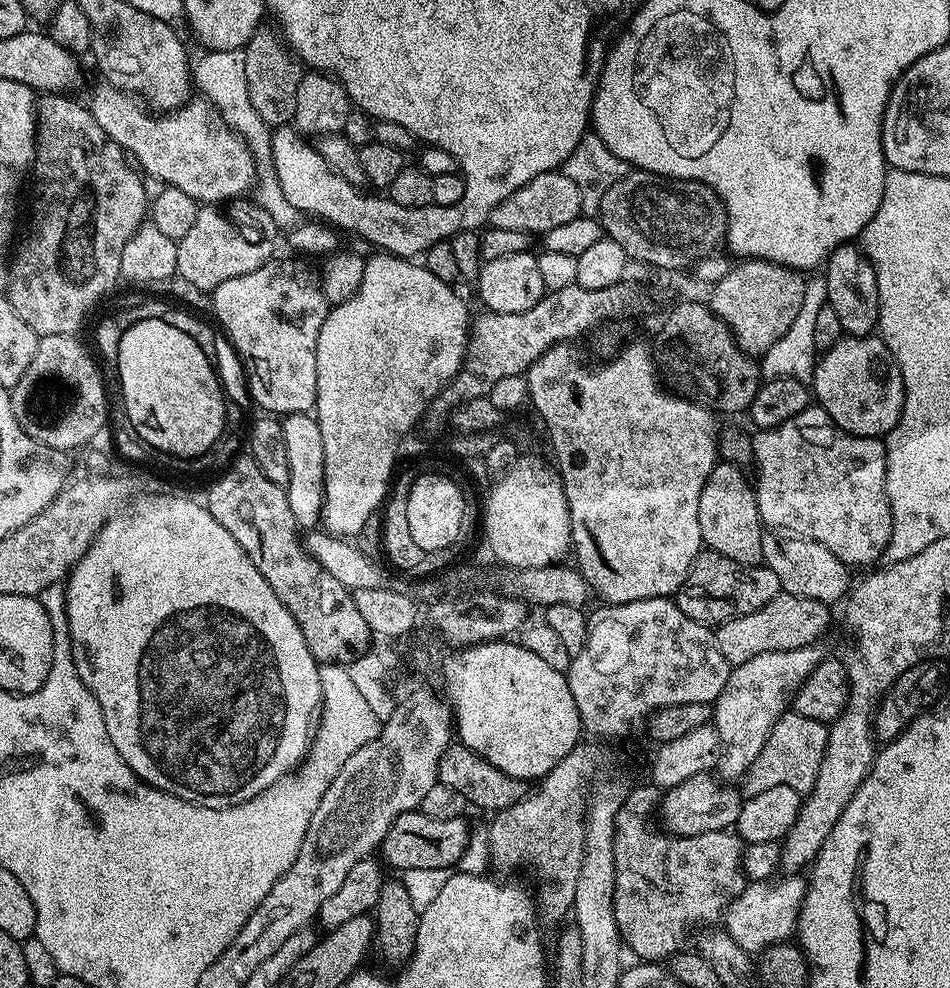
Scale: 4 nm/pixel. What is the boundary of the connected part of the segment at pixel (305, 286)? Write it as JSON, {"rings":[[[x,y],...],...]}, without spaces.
{"rings":[[[273,258],[258,270],[229,278],[210,293],[210,309],[216,315],[215,323],[224,327],[223,335],[240,356],[248,378],[251,403],[268,414],[281,417],[293,416],[299,412],[311,413],[316,407],[318,390],[318,370],[316,369],[316,347],[322,322],[326,322],[328,300],[320,285],[320,272],[312,269],[304,258],[298,260],[279,260]]]}

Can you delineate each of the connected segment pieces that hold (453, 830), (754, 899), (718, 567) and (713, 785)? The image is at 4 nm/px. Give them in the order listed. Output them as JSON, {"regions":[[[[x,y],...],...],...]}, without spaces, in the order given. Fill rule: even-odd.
{"regions":[[[[419,810],[398,814],[398,818],[394,818],[390,830],[386,830],[386,838],[379,846],[379,859],[389,869],[391,869],[390,867],[397,868],[397,870],[406,868],[410,870],[455,869],[468,845],[470,827],[468,828],[466,821],[464,816],[430,818],[430,814]]],[[[784,874],[769,881],[745,883],[742,894],[736,896],[722,913],[722,928],[742,950],[759,954],[772,944],[783,944],[797,931],[804,896],[808,892],[805,877]]],[[[702,550],[694,558],[688,577],[674,599],[686,618],[694,618],[709,626],[719,626],[730,618],[762,610],[762,606],[779,596],[781,591],[778,574],[774,574],[774,570],[755,564],[739,564],[717,552]]],[[[703,772],[686,778],[686,782],[678,782],[678,786],[663,793],[658,805],[658,820],[660,816],[659,823],[674,836],[723,832],[735,825],[741,803],[739,787],[717,778],[712,772]]]]}

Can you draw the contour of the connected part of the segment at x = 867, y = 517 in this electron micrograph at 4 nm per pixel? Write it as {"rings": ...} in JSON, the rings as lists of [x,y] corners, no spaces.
{"rings":[[[810,406],[806,410],[795,412],[794,415],[783,420],[776,428],[766,428],[757,431],[752,442],[752,458],[754,469],[756,468],[754,487],[760,519],[764,521],[769,529],[779,530],[781,533],[793,536],[805,536],[807,540],[818,542],[832,551],[842,563],[849,566],[872,563],[872,565],[875,565],[883,557],[886,546],[892,540],[892,511],[890,510],[888,491],[886,490],[886,470],[888,469],[888,463],[886,462],[886,444],[883,439],[875,436],[855,436],[854,434],[850,434],[832,423],[830,414],[826,414],[824,408]]]}

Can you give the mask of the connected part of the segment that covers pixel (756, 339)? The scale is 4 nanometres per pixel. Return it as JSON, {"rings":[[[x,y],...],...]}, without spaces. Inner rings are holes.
{"rings":[[[745,259],[743,262],[733,263],[727,274],[711,285],[712,297],[707,297],[706,303],[719,320],[726,322],[741,348],[749,356],[759,358],[766,350],[770,350],[770,346],[774,346],[774,342],[778,342],[778,338],[782,338],[782,334],[786,334],[786,330],[790,330],[794,318],[798,318],[798,310],[802,310],[802,294],[806,294],[806,280],[800,276],[803,275],[797,269],[769,260]]]}

